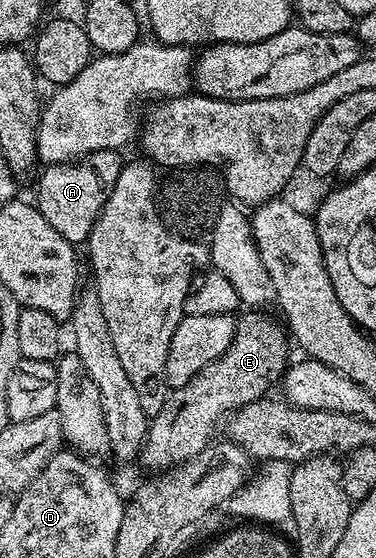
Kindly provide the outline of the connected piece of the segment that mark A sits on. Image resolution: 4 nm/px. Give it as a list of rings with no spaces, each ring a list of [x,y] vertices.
[[[115,148],[98,150],[91,156],[70,164],[49,164],[43,169],[40,181],[36,184],[34,203],[39,208],[42,218],[62,234],[62,238],[73,246],[80,246],[87,241],[94,222],[100,217],[114,182],[123,170],[125,161]]]

